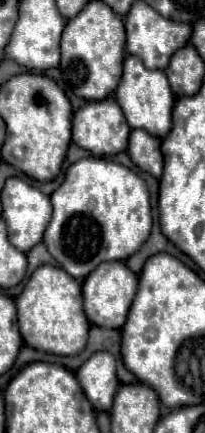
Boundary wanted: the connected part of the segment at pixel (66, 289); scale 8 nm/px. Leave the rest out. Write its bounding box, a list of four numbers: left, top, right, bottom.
[17,267,91,355]

